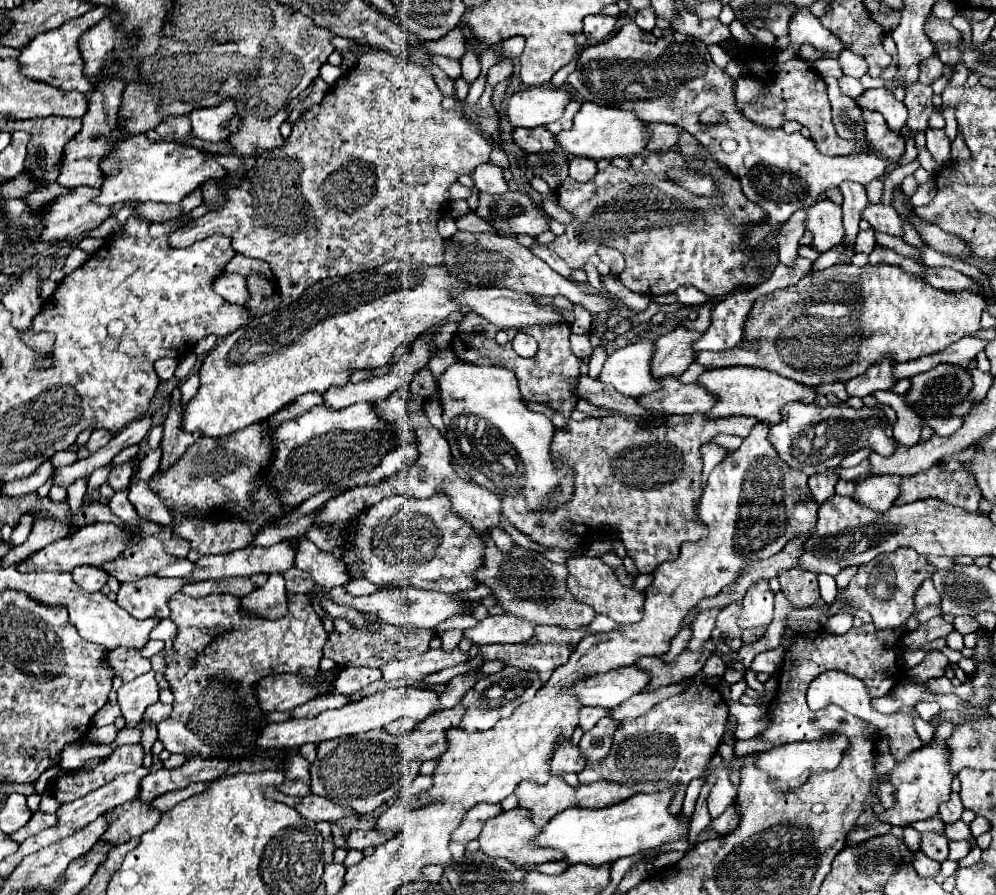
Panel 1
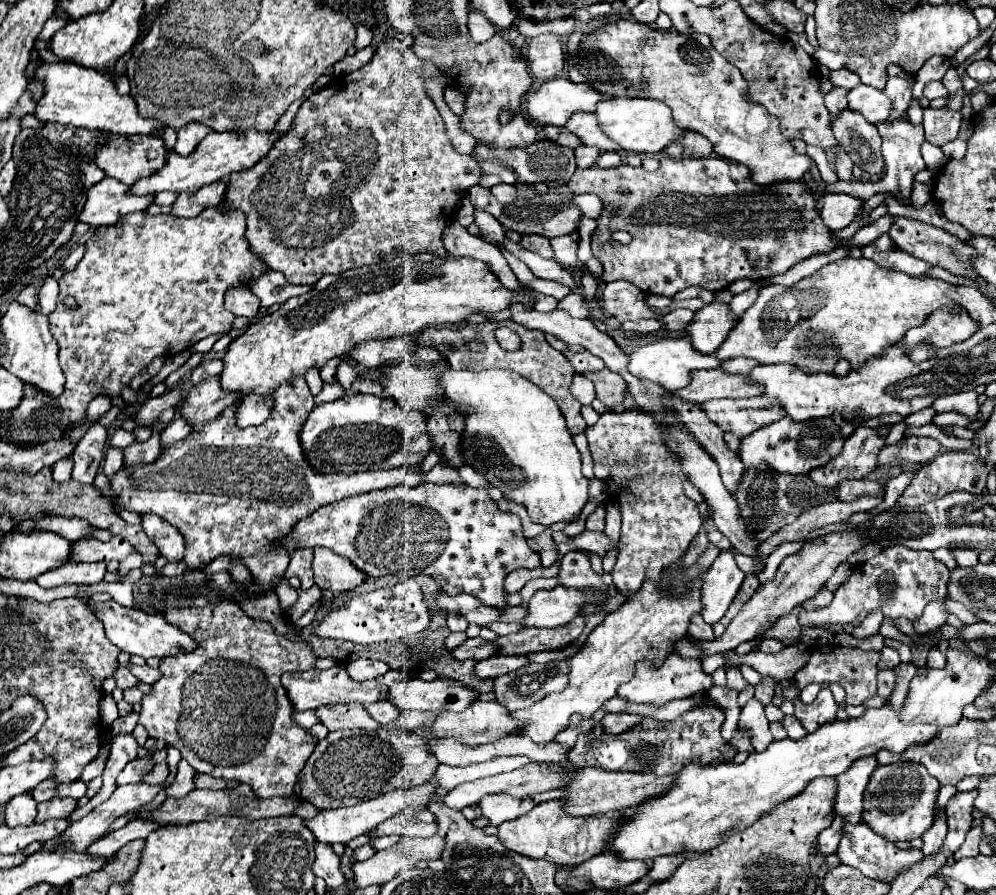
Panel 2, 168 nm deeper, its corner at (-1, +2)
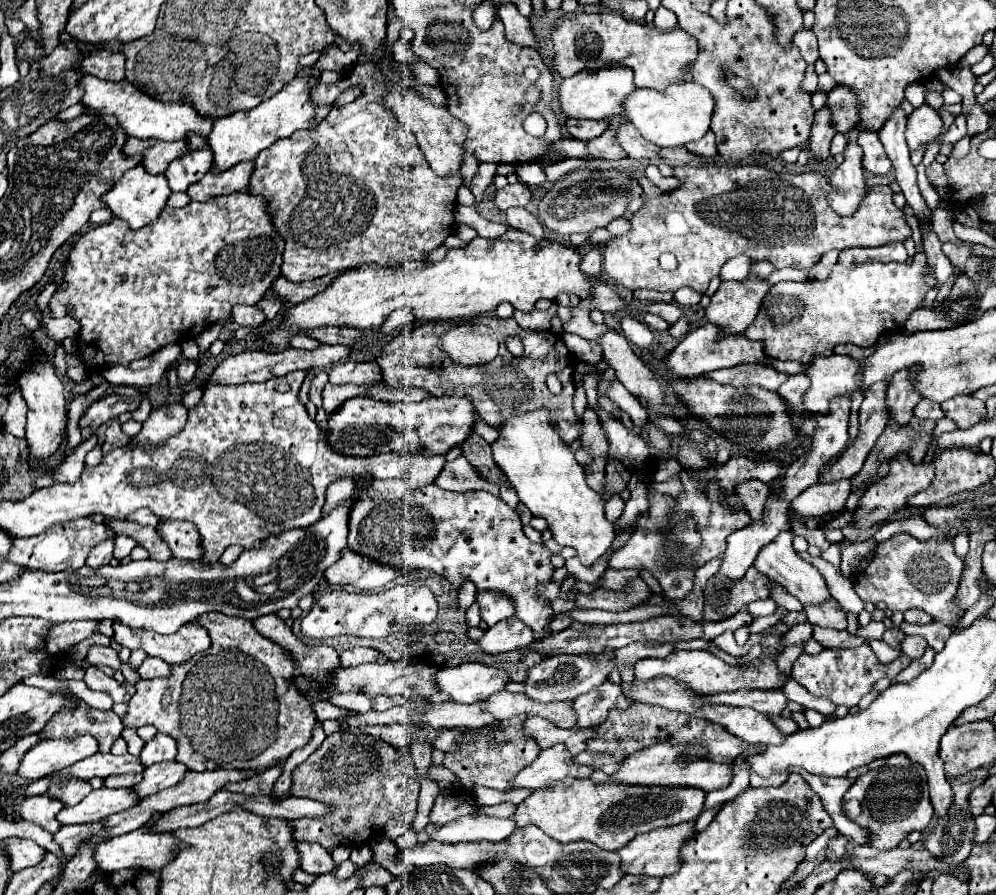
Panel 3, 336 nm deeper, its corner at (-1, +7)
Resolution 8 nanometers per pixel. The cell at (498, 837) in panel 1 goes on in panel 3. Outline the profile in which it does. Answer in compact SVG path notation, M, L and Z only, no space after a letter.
M565 778L555 786L533 792L513 814L519 826L539 826L557 842L587 840L603 850L619 850L641 832L671 828L699 816L705 802L705 792L695 788L657 788L629 784L595 784L587 778Z

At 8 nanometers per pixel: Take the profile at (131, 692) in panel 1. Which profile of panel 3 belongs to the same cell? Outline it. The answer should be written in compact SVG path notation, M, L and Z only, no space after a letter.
M93 646L87 654L87 662L93 666L109 666L113 670L121 670L121 658L111 646Z

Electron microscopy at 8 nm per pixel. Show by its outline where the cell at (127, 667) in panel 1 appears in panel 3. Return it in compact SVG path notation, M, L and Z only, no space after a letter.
M147 656L145 662L139 666L137 670L141 674L141 678L157 678L157 676L169 676L169 664L163 662L161 658L155 656Z

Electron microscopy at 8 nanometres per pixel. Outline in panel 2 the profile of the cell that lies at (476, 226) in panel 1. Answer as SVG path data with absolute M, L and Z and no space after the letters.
M505 239L505 249L509 253L513 253L517 259L521 259L531 271L535 277L539 279L551 279L551 281L557 281L557 283L563 283L567 285L569 289L577 289L579 285L575 283L573 275L561 265L557 263L555 259L543 259L539 255L531 255L531 251L523 251L523 247L519 247L519 243L511 243Z

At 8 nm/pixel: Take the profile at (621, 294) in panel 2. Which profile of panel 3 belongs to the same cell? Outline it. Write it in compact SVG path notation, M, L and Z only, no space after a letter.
M649 302L647 304L647 312L657 314L657 316L661 316L667 322L675 322L677 318L683 316L681 308L675 302L669 302L669 304L665 304L665 302Z

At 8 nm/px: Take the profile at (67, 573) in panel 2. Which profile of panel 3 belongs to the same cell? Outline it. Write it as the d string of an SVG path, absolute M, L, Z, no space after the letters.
M105 540L91 550L91 554L87 558L87 566L99 568L103 564L109 564L111 558L113 558L113 540Z

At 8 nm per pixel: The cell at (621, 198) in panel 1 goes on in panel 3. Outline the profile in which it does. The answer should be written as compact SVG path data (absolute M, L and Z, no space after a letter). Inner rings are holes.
M685 164L685 166L675 166L675 168L673 168L673 176L681 182L679 188L675 188L675 190L671 190L671 192L663 192L663 194L659 194L659 196L647 200L647 202L643 204L643 208L641 208L639 212L635 212L633 218L629 218L629 226L631 226L629 232L623 234L623 236L613 236L611 240L607 240L607 242L603 244L603 258L605 258L605 260L603 260L603 268L605 268L605 274L609 276L609 280L613 280L615 284L621 284L621 286L625 286L625 288L629 288L629 290L649 288L649 290L661 290L661 292L675 292L675 290L679 290L681 286L691 286L691 288L695 288L697 292L705 294L705 290L707 290L707 286L709 286L709 282L711 282L711 278L719 276L721 266L723 266L729 258L735 258L737 254L745 254L745 256L749 256L753 262L769 260L775 268L811 268L827 250L833 250L833 248L845 250L845 248L853 248L853 246L863 246L863 248L865 248L865 246L883 246L883 244L887 244L887 242L903 242L907 236L911 236L911 228L907 226L903 212L893 204L893 198L891 198L893 192L891 192L889 186L871 186L869 192L867 192L867 196L865 196L865 200L861 202L859 210L857 210L853 216L843 218L843 216L837 216L837 214L831 210L831 206L827 204L827 198L825 198L825 196L827 196L827 192L831 190L829 184L827 184L827 178L825 178L823 174L815 174L815 172L805 172L805 174L777 174L777 172L769 172L769 170L761 168L761 166L725 166L725 164L693 166L693 164ZM663 252L675 254L675 258L677 258L677 262L679 262L675 270L667 272L667 270L661 270L661 268L659 268L659 254L663 254Z

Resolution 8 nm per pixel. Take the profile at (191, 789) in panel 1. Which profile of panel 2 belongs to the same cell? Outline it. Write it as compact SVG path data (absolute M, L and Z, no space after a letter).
M197 775L195 777L195 787L197 789L227 789L227 787L235 787L239 785L239 781L227 781L227 779L213 779L209 775Z

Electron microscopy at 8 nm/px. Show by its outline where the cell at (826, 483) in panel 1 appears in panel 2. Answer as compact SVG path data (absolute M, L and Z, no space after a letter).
M857 427L855 433L845 441L843 451L833 461L823 467L817 467L809 477L821 487L833 489L843 479L865 479L879 467L877 455L885 445L885 437L879 435L879 429Z

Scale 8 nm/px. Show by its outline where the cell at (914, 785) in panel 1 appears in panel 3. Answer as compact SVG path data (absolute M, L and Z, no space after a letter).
M903 754L889 756L883 768L869 770L851 784L843 800L843 808L851 820L871 830L871 846L879 850L895 848L903 838L907 838L909 832L923 832L933 818L933 808L927 792L927 774L923 766L911 762Z

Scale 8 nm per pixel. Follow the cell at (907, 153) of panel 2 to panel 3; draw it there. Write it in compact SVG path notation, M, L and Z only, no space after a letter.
M923 104L923 106L915 108L915 112L907 118L907 128L905 128L909 150L911 152L919 150L923 144L937 138L941 132L941 126L943 126L943 122L931 106Z

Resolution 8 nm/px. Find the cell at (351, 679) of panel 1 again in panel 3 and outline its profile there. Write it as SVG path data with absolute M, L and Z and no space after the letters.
M353 648L347 652L341 652L341 662L343 666L359 666L359 664L367 664L367 662L387 662L387 656L383 656L379 650L373 648Z

